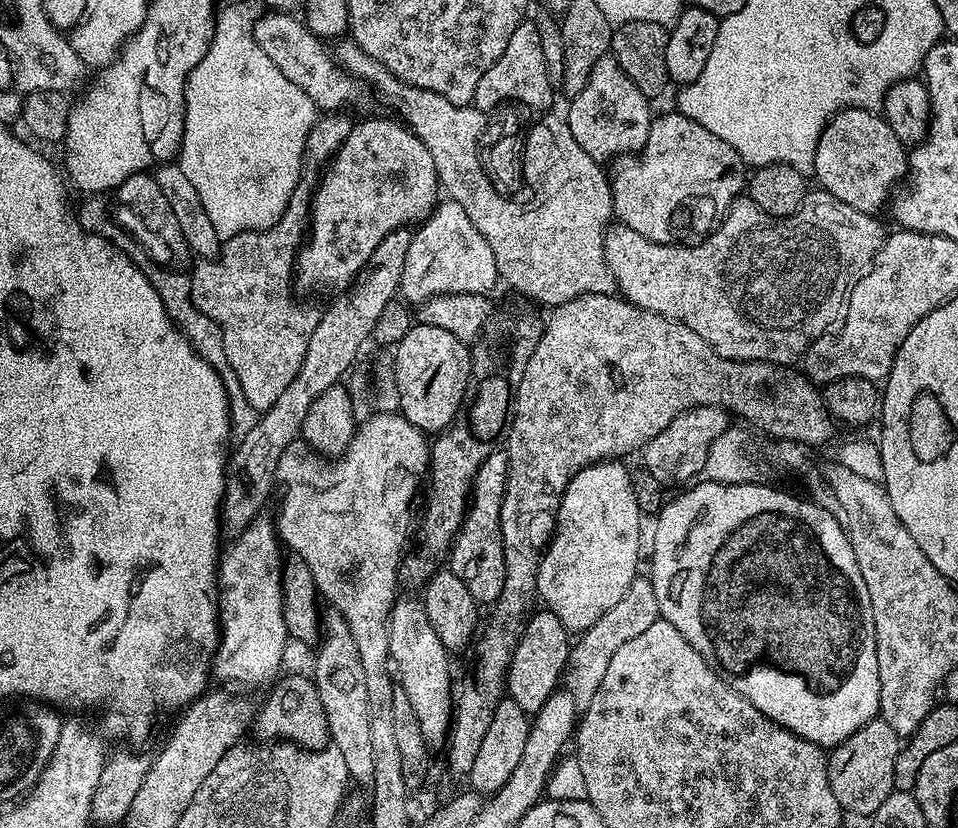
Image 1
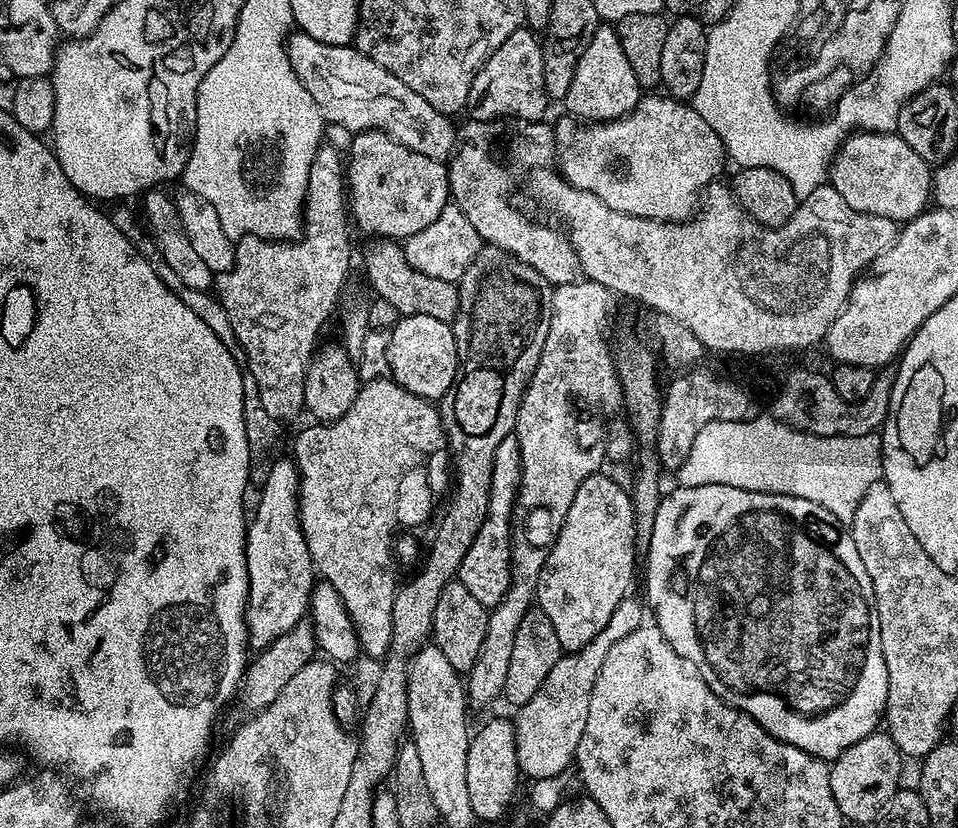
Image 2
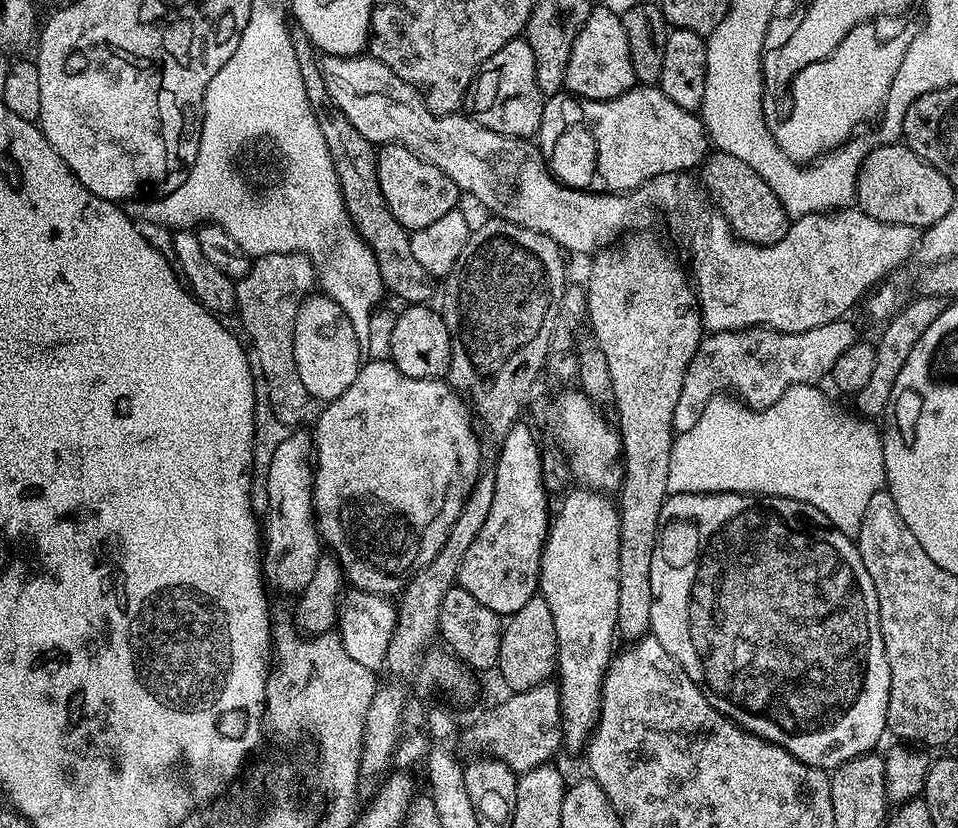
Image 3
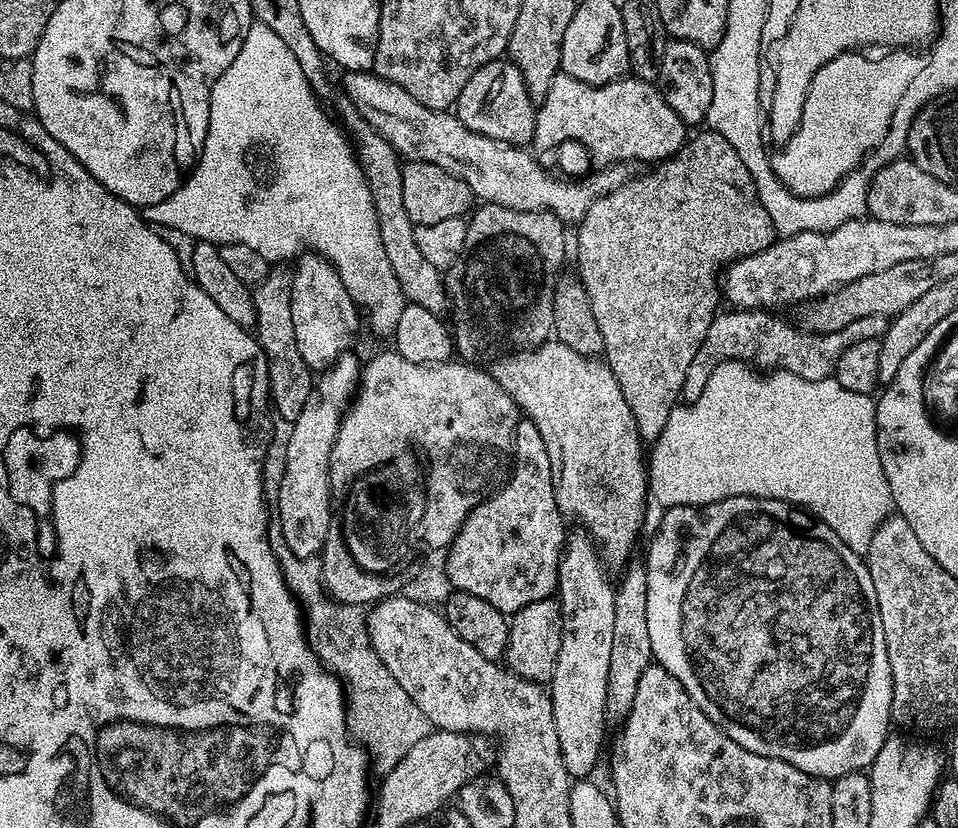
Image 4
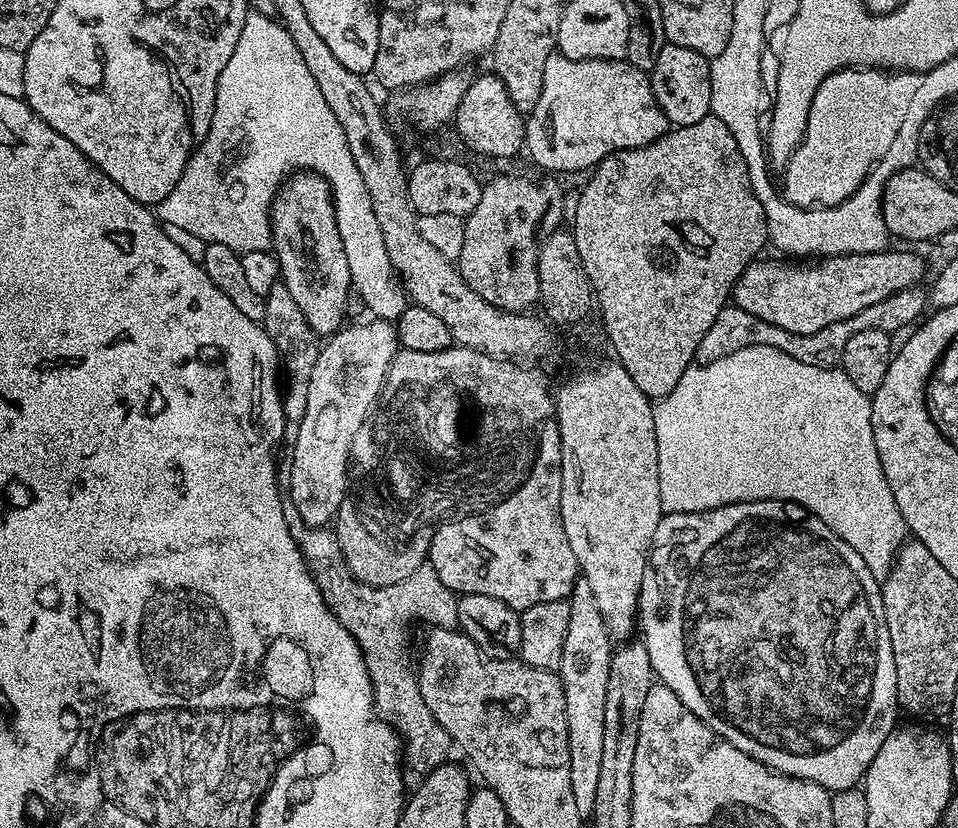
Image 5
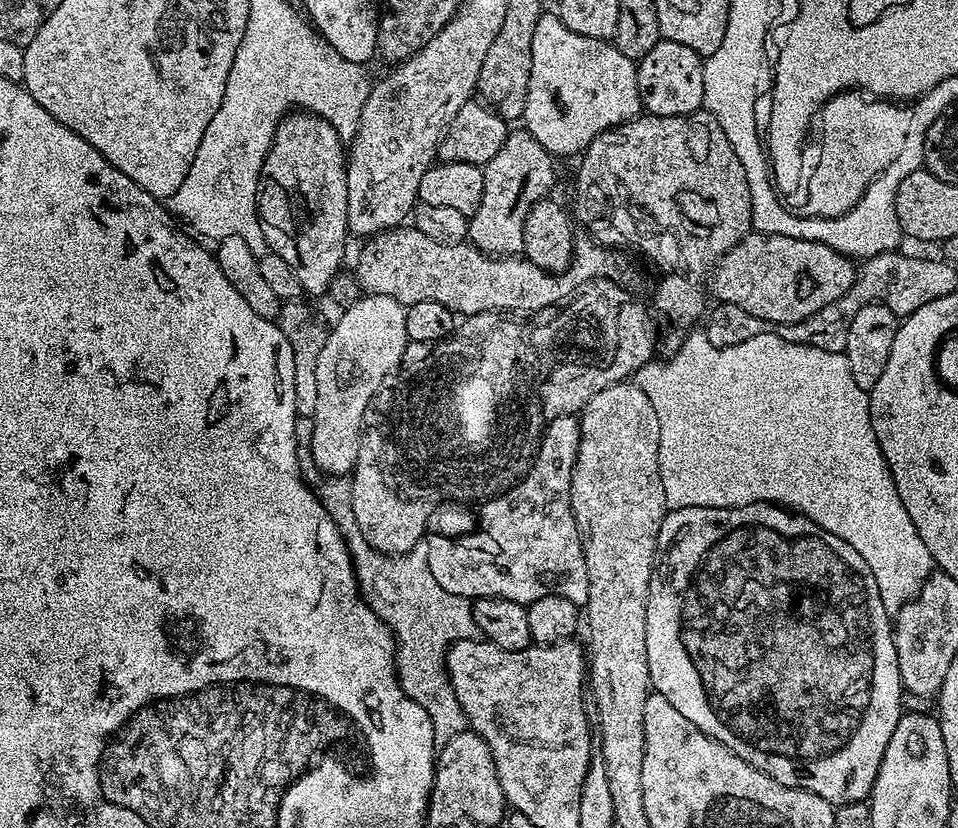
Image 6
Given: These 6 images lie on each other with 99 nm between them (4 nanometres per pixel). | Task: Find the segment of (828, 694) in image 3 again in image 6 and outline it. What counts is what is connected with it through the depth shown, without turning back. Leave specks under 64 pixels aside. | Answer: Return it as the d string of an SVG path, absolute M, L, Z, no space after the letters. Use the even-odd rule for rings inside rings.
M736 532L736 536L728 536L728 540L708 556L708 564L704 564L704 572L700 572L700 580L696 580L696 588L692 588L688 596L680 596L680 600L672 596L672 600L656 604L656 588L650 588L646 606L646 662L654 691L662 694L674 710L690 718L698 730L722 742L722 746L738 754L738 758L750 762L750 766L762 770L782 786L805 788L827 804L839 806L867 801L871 797L879 764L902 715L902 685L893 627L889 610L878 594L878 582L874 582L874 574L870 574L870 566L866 566L862 554L846 546L842 538L835 536L833 540L800 540L800 544L784 544L784 540L776 540L772 532Z

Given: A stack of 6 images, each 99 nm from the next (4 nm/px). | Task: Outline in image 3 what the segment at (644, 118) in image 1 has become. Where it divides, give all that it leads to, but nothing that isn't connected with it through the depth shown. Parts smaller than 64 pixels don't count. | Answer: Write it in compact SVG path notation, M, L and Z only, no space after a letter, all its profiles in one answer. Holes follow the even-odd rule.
M593 7L592 13L581 26L570 50L570 62L566 66L564 88L582 100L609 100L626 94L637 87L634 66L630 62L630 42L626 42L626 30L619 12L608 8Z

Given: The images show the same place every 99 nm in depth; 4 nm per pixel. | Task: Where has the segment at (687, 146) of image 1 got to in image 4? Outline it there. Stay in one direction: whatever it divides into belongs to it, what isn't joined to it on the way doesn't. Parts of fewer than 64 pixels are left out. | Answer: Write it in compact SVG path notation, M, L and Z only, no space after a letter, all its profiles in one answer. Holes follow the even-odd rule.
M563 74L554 78L550 94L536 109L536 125L530 151L536 161L549 172L564 178L583 178L595 173L595 168L608 168L619 160L667 160L680 149L686 139L686 126L662 98L659 87L650 80L638 80L628 74L619 80L594 86L578 82Z

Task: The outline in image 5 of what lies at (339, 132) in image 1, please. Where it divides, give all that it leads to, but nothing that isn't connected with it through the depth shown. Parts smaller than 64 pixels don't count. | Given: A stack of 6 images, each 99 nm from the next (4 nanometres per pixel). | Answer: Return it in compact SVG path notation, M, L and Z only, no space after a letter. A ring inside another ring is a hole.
M283 282L276 283L264 297L264 305L266 314L262 323L280 352L282 372L286 377L286 387L282 392L282 416L285 421L300 424L302 414L306 414L306 397L310 394L310 374L314 371L314 362L318 362L322 344L318 334L306 322L302 310L298 310L298 302L294 302L290 290L286 290Z

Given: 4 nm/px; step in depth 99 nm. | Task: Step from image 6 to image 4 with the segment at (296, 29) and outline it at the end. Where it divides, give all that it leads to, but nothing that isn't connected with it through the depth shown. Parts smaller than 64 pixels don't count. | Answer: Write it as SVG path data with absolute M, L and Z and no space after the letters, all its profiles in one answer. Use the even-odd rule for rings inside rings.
M252 23L242 42L242 50L238 50L238 58L234 58L234 62L226 66L218 82L214 82L210 94L208 133L204 139L204 149L200 151L192 171L188 173L177 192L170 194L170 198L143 209L142 215L151 225L171 226L173 230L183 230L197 242L205 240L217 246L232 243L250 246L255 253L262 254L262 257L269 262L288 262L284 260L291 261L307 251L315 252L317 256L324 256L336 267L336 272L342 278L342 286L346 286L350 298L366 313L367 323L368 320L372 323L372 328L378 335L391 337L398 326L398 318L402 318L402 310L406 303L404 291L394 274L394 266L390 266L390 258L386 258L386 249L382 246L382 234L378 234L378 214L374 210L374 198L370 194L368 180L360 169L360 161L357 160L341 125L335 119L332 121L320 104L323 103L312 92L310 82L306 82L306 74L302 74L302 66L298 66L298 58L290 54L290 49L283 44L282 38L278 38L278 34L270 30L270 26L264 26L264 30L256 30L256 23Z

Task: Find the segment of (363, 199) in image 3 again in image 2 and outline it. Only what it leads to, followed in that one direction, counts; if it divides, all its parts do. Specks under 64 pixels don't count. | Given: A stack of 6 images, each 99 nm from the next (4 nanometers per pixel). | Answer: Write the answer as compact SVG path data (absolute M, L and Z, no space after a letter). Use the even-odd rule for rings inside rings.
M372 238L367 242L369 244L364 252L364 272L368 275L373 290L396 311L396 314L400 316L426 314L426 318L438 318L449 322L455 320L460 290L453 281L430 278L414 270L414 266L406 262L403 247L391 238Z

